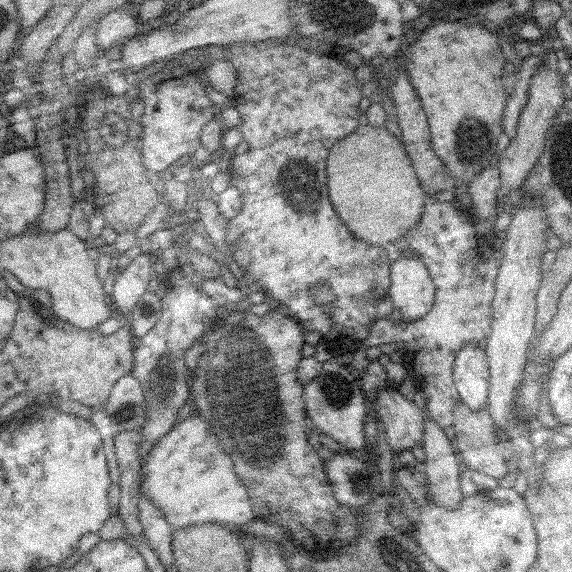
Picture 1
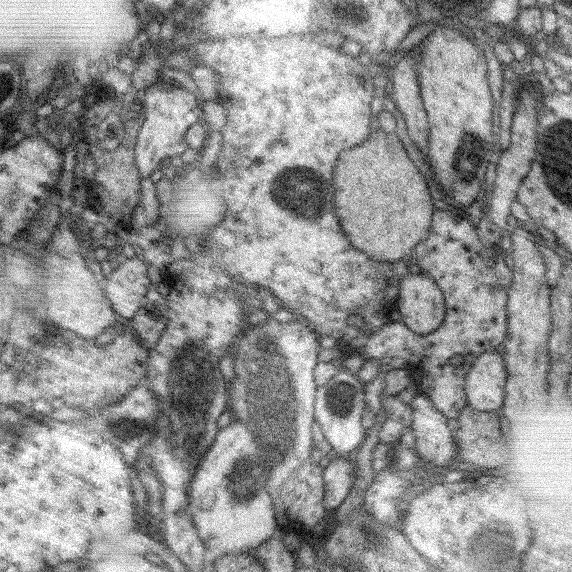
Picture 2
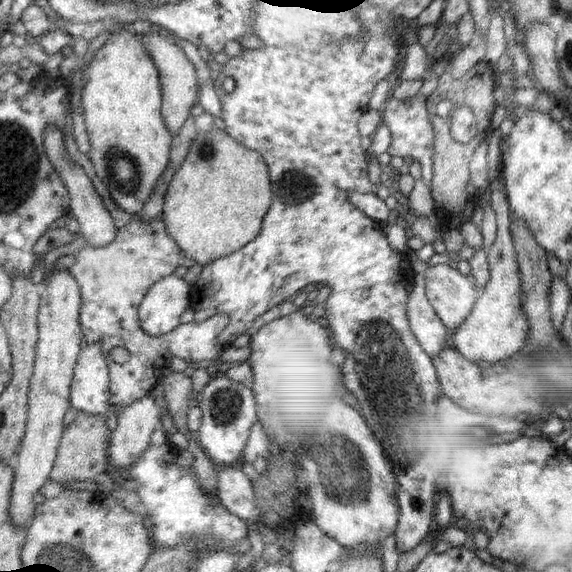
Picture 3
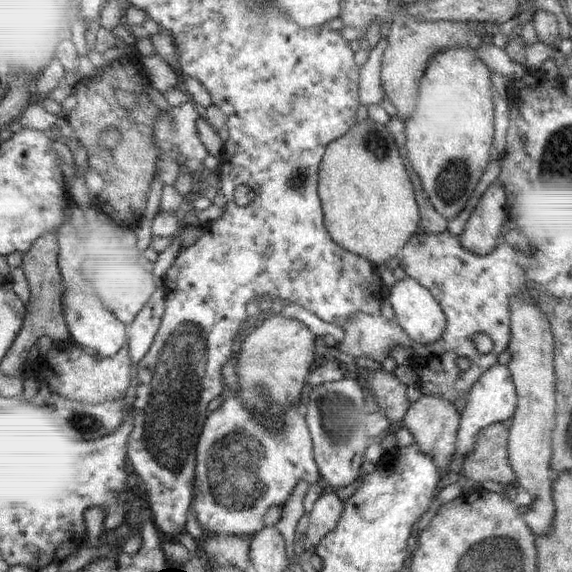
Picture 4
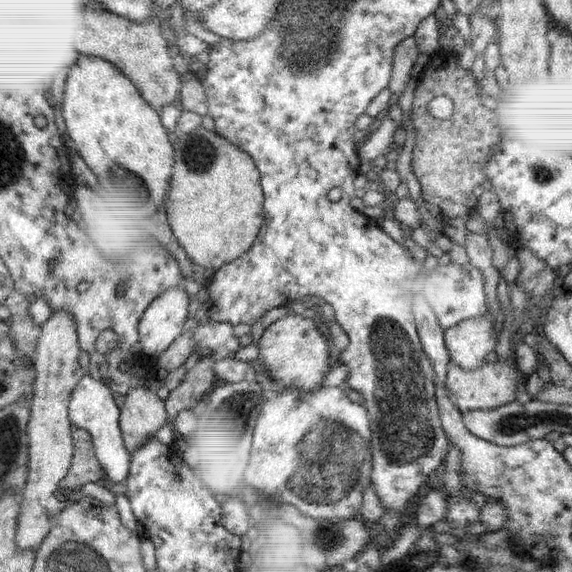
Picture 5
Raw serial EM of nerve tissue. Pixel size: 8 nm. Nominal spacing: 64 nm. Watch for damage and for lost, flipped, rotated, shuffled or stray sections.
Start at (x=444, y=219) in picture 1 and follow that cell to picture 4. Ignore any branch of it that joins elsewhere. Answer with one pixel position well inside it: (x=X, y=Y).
(x=571, y=161)

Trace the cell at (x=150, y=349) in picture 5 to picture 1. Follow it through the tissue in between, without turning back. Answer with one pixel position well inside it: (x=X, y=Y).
(x=414, y=293)

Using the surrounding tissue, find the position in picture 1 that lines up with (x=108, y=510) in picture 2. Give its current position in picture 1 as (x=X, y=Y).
(x=92, y=501)

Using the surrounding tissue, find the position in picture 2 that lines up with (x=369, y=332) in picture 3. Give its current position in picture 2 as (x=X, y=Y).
(x=204, y=346)

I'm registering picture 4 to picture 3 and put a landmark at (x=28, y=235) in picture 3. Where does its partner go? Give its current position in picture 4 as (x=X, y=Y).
(x=549, y=240)

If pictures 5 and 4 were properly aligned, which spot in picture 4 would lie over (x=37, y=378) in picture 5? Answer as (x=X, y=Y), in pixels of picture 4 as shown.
(x=553, y=375)

